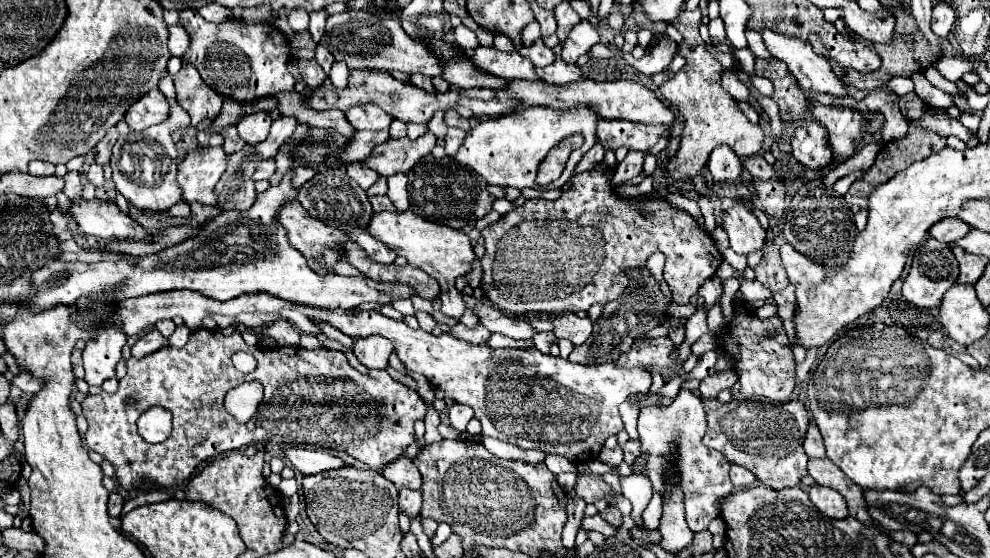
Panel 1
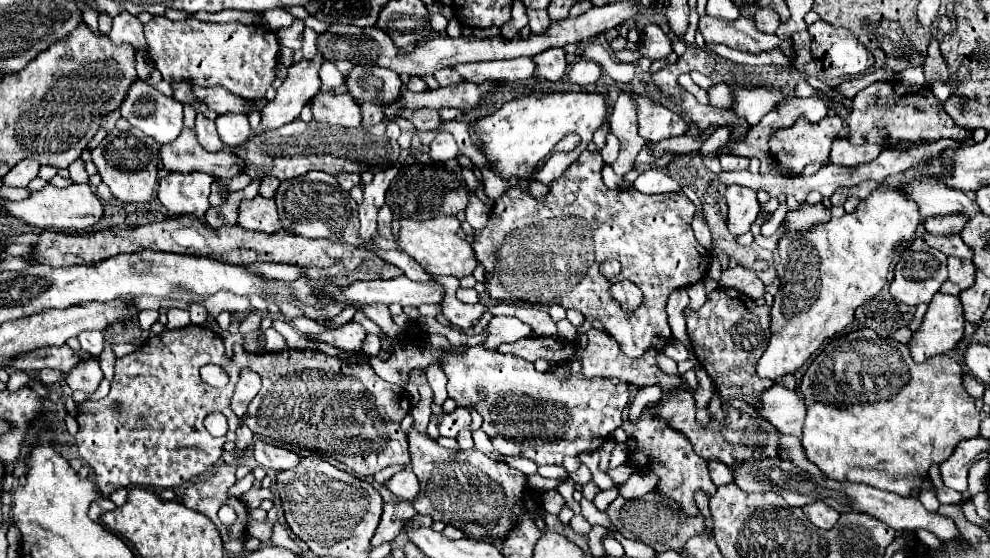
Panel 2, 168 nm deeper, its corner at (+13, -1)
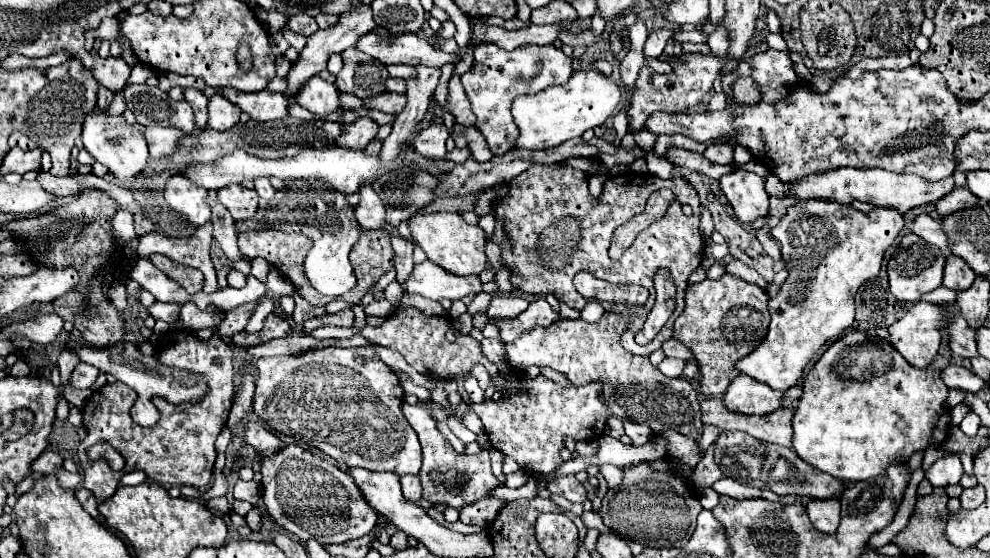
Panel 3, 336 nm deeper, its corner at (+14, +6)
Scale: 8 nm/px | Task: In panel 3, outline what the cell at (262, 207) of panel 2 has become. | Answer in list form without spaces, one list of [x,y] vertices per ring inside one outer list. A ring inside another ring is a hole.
[[[229,185],[217,191],[219,203],[233,215],[233,219],[249,219],[257,211],[257,191],[243,185]]]

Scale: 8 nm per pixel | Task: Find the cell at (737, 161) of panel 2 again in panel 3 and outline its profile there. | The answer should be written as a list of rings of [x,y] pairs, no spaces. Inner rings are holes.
[[[727,143],[711,145],[711,147],[707,147],[707,151],[703,151],[703,155],[705,155],[711,163],[719,163],[719,165],[733,163],[733,147],[727,145]]]

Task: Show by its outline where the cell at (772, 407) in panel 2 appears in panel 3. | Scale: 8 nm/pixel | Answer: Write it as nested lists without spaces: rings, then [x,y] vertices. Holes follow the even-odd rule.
[[[739,375],[725,391],[723,405],[731,413],[765,415],[781,407],[781,397],[783,393],[769,389],[769,385],[759,385],[759,381]]]

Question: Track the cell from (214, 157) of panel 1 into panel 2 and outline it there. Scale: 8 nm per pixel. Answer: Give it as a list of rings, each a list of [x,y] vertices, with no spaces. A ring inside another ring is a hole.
[[[168,172],[166,178],[158,182],[158,200],[166,206],[170,214],[190,214],[194,218],[202,218],[210,208],[210,184],[212,176],[204,172]]]

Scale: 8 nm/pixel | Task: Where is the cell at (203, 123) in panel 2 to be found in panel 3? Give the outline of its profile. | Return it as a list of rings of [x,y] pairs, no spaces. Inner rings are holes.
[[[183,89],[183,99],[193,107],[197,127],[203,129],[207,125],[207,97],[199,89]]]

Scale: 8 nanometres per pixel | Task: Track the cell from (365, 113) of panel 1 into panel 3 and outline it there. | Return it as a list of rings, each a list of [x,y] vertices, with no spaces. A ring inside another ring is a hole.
[[[319,75],[309,77],[305,81],[305,85],[299,87],[299,91],[295,95],[295,103],[299,103],[303,109],[307,109],[307,111],[311,111],[315,115],[333,113],[341,105],[337,87],[327,83]]]

